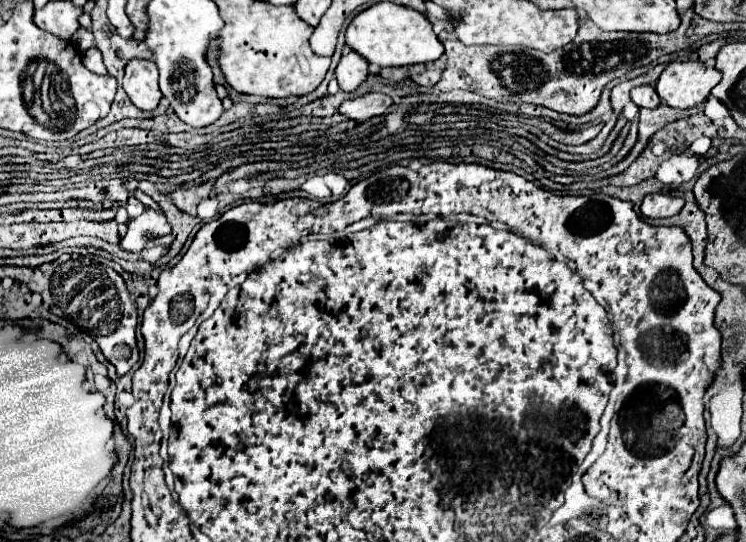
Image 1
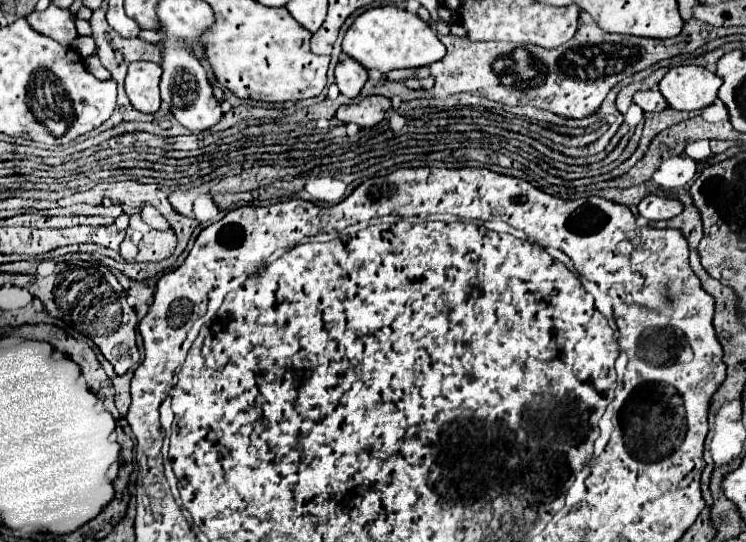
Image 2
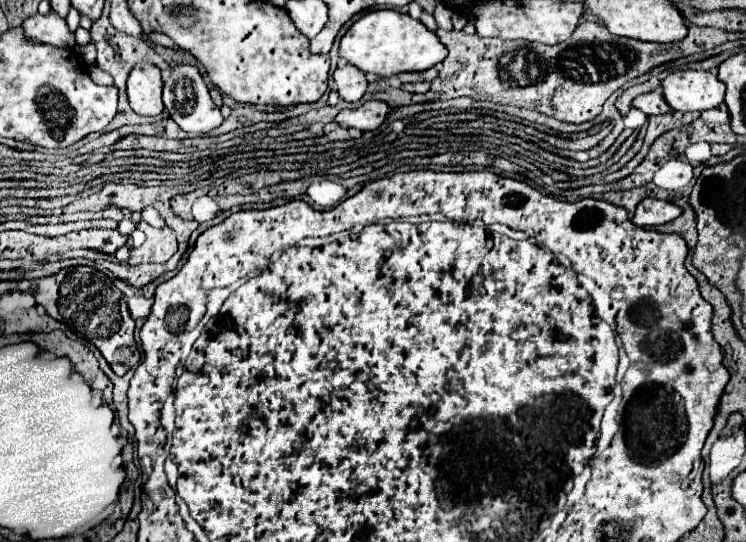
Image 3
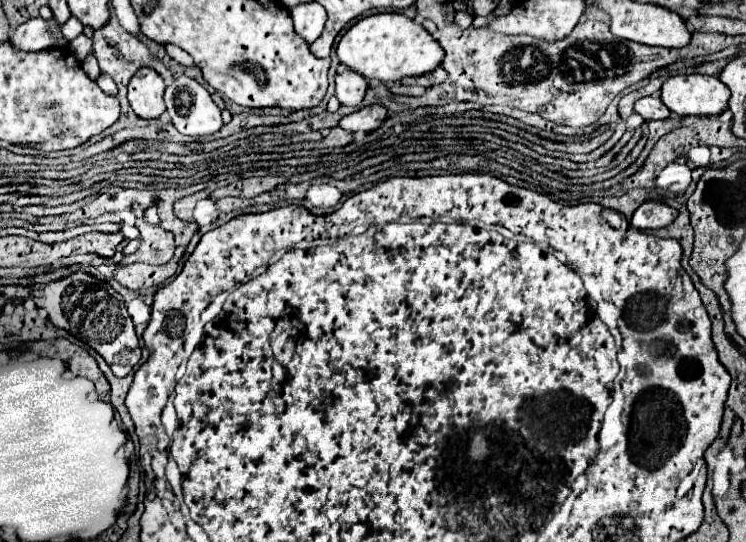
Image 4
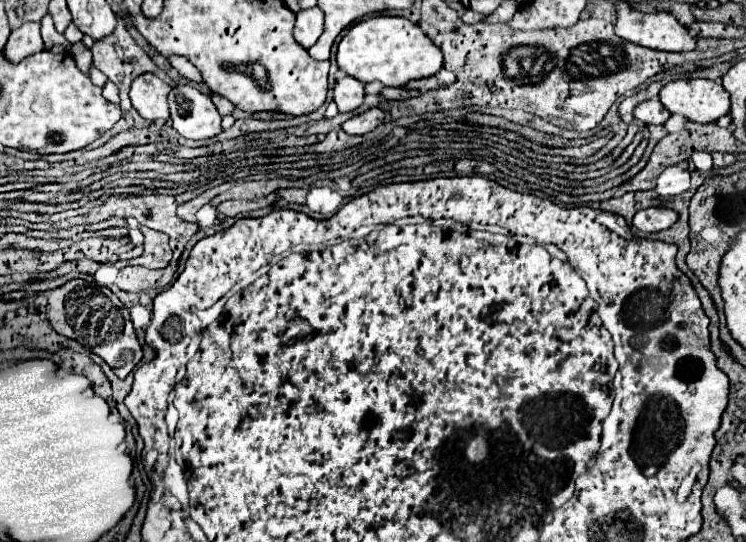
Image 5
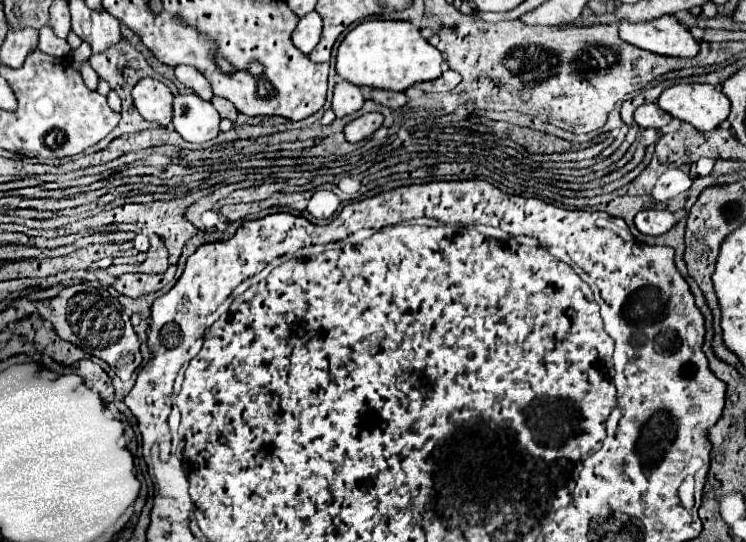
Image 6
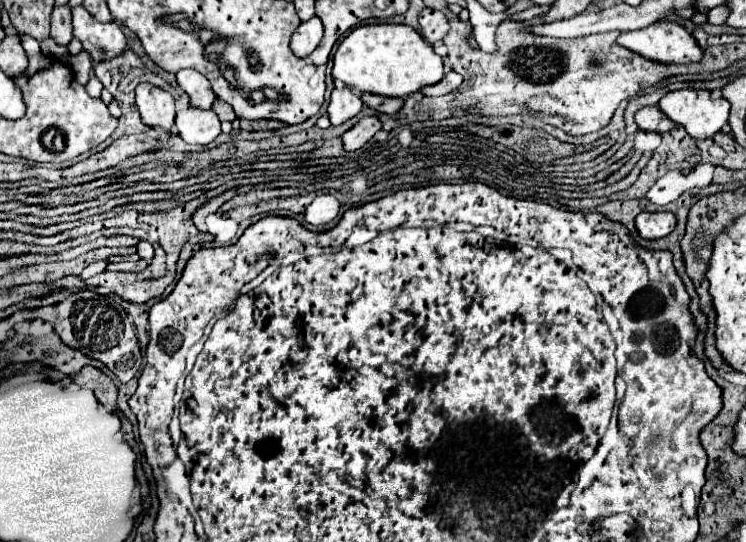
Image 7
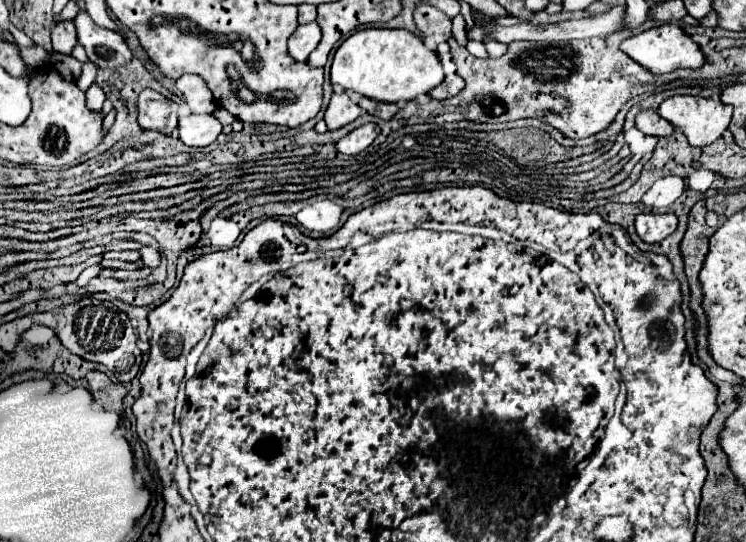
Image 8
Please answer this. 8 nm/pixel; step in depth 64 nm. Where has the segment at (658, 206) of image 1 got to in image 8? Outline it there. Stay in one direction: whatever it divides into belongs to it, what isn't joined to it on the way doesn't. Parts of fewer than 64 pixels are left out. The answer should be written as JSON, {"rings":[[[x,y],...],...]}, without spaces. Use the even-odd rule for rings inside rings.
{"rings":[[[638,214],[636,216],[636,234],[642,242],[656,244],[668,238],[678,226],[676,214]]]}

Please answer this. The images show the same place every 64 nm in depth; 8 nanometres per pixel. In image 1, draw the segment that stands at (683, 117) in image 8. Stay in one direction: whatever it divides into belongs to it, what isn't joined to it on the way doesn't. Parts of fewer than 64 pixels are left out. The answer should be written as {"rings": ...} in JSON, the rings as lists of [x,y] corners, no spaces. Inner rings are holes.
{"rings":[[[670,62],[656,84],[656,92],[672,108],[694,108],[708,100],[720,78],[720,72],[702,62]]]}

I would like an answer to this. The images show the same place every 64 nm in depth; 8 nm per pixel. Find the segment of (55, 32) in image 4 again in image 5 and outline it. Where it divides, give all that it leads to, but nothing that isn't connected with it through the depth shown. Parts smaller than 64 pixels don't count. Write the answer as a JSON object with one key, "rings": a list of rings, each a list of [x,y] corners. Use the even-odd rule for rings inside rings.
{"rings":[[[24,24],[24,26],[12,30],[2,52],[4,52],[6,60],[18,64],[26,56],[36,54],[40,50],[44,50],[42,36],[40,36],[40,24]]]}

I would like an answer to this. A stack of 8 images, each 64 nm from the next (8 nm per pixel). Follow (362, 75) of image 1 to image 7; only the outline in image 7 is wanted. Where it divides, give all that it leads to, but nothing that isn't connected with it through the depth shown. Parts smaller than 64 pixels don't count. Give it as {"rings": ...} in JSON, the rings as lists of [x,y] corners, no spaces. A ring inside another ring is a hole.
{"rings":[[[336,88],[332,92],[330,98],[330,106],[328,106],[328,118],[332,126],[340,126],[346,120],[354,118],[358,112],[362,110],[362,100],[358,96],[354,96],[354,92],[350,88]]]}

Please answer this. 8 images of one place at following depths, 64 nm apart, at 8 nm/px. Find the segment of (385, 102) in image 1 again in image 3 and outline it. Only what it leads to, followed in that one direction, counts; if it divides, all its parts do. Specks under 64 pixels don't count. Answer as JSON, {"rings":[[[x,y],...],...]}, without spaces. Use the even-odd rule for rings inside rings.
{"rings":[[[370,100],[370,102],[364,102],[360,108],[342,110],[336,116],[336,122],[344,128],[356,128],[356,130],[366,132],[366,130],[376,130],[384,122],[388,112],[390,112],[388,104]]]}

